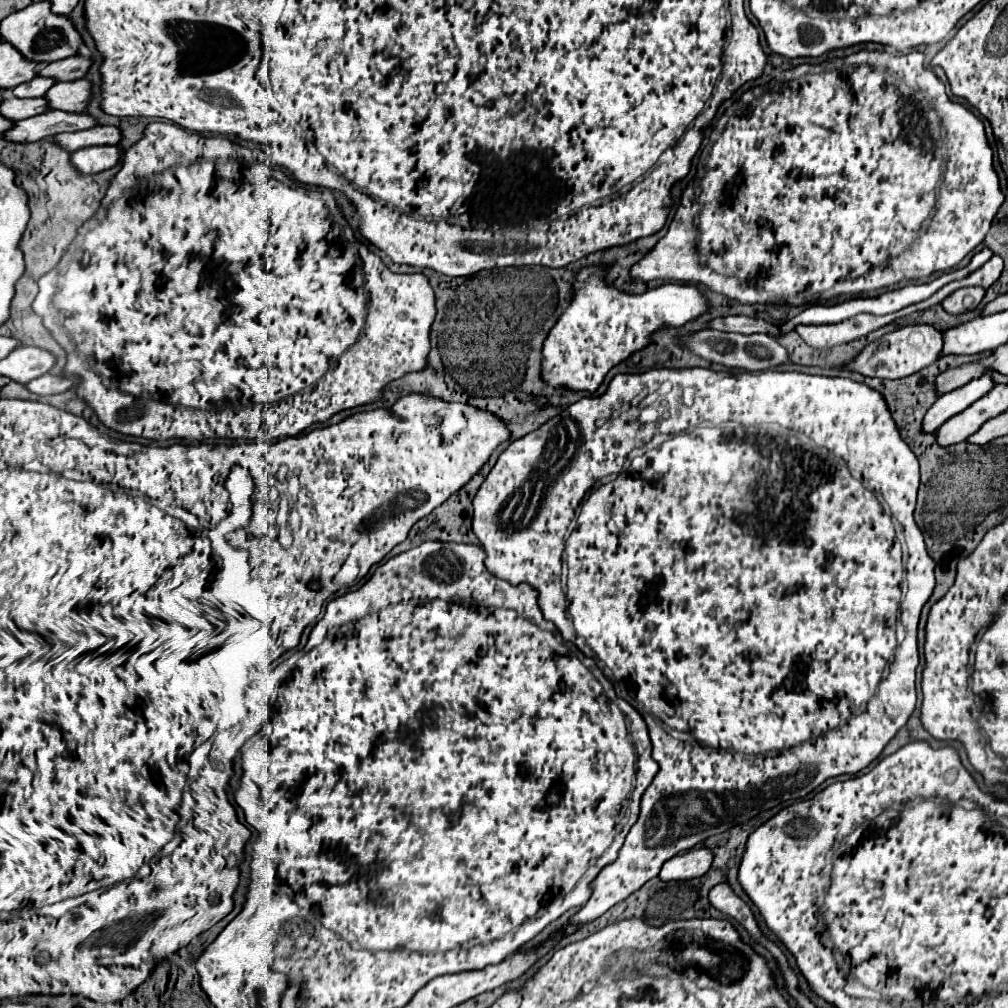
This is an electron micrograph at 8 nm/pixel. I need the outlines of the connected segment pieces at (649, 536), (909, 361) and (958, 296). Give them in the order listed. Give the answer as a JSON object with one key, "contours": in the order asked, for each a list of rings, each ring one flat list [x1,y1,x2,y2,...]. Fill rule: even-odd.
{"contours":[[[653,368,649,370,649,372,645,372,645,374,617,374,617,376,611,380,611,384,609,384,609,388,607,388,607,392,605,392,603,396,599,396,599,398,581,398,579,402,575,402,575,404,571,404,567,410,563,410,559,416,555,416,553,420,545,422,539,430,529,432,529,434,523,436,521,440,511,442,509,448,499,456,497,464,493,466,493,470,489,472,489,476,485,478,485,482,481,484,477,496,475,496,475,500,473,500,473,508,475,508,475,514,473,514,473,532,477,534,479,542,483,544,485,554,487,554,487,560,485,560,487,570,489,570,489,572,495,572,495,576,499,576,499,578,511,582,513,586,517,586,517,584,521,584,521,582,527,582,527,584,531,584,533,588,537,588,539,591,538,603,543,616,556,626,559,632,561,632,563,639,574,644,586,644,586,640,589,642,589,646,593,648,593,652,599,656,599,660,603,660,603,662,607,664,607,668,611,668,611,672,613,672,613,676,615,676,615,682,617,682,619,688,625,692,625,696,627,696,629,700,637,700,637,704,641,704,641,706,643,706,643,712,649,716,649,718,645,718,645,722,647,722,649,736,651,736,651,742,653,742,653,760,659,764,657,776,653,778,651,786,649,786,649,788,645,790,645,794,643,794,639,820,635,822,635,826,633,826,631,832,627,834,627,840,625,840,625,844,623,844,623,848,621,848,621,852,619,852,619,860,615,860,613,864,609,864,609,868,603,868,603,870,601,870,601,876,597,876,597,880,593,882,593,896,589,898,589,902,587,902,575,916,571,916,571,922,573,922,573,924,593,922,595,918,599,918,601,914,605,914,611,906,615,906,617,902,625,900,629,894,633,894,635,890,639,890,645,882,649,882,651,878,655,878,655,876,659,874,659,870,661,870,661,866,663,866,665,860,673,858,673,856,679,854,679,852,691,850,691,848,697,846,697,844,703,844,709,836,721,834,721,832,725,832,725,830,729,830,729,828,733,828,733,826,737,826,737,824,743,824,743,822,751,820,753,816,757,816,757,812,775,808,775,806,779,806,779,804,783,804,783,802,803,800,803,798,807,798,815,788,819,788,827,778,835,778,835,776,841,776,841,774,857,774,859,770,867,768,867,766,881,754,881,750,887,746,887,742,899,732,899,728,903,728,903,726,907,724,909,716,911,716,913,710,915,710,915,700,917,700,917,698,915,698,915,670,917,670,917,666,919,666,917,622,919,622,919,614,921,614,923,604,929,600,929,596,931,596,931,592,933,592,933,588,935,588,935,574,933,574,935,564,933,564,933,558,927,554,927,548,925,548,921,530,917,528,917,524,915,524,915,520,913,520,917,488,919,488,917,458,913,456,913,452,909,450,909,446,901,440,901,436,899,436,899,432,897,432,897,426,893,424,893,418,891,418,889,410,885,408,885,400,881,400,881,394,879,394,879,392,873,392,869,386,859,384,859,382,853,382,853,380,849,380,849,378,807,376,807,374,801,374,801,372,777,372,777,370,729,374,729,372,713,372,713,370,705,370,705,368],[687,386,693,388,693,406,689,406,689,408,679,404,679,398,682,395,683,388,687,388],[649,394,650,400,652,400,654,396,654,399,656,398,655,400,660,401,660,406,658,402,658,408,661,408,662,411,664,409,665,428,661,428,661,432,663,432,663,434,677,434,677,436,675,436,673,440,667,440,667,442,661,444,659,448,647,452,645,456,635,458,635,460,631,462,631,468,629,468,627,472,623,472,623,464,625,464,625,458,629,456,629,452,631,452,633,448,639,448,639,446,643,446,643,444,647,442,647,438,638,437,640,431,642,431,643,425,637,420,637,418,639,418,639,408,637,408,637,406,639,405,640,399,644,398,645,395,647,397],[849,466,851,466,851,468,863,468,863,470,861,470,861,472,863,472,863,482,861,482,861,480,855,480,855,478,849,474],[611,474,617,474,615,482,605,484,605,486,599,486,599,488,593,490,593,486,595,486,603,476,611,476],[589,490,593,490,593,492,591,492,589,498,585,500,585,504,583,504,583,508,581,508,581,514,579,514,579,520,577,520,577,528,571,533,571,536,568,537,565,544,565,532,567,532,567,528,569,528,569,522,573,520,577,506,581,504,581,500,585,498,585,494,587,494],[873,492,879,494,879,496,883,496,883,500,885,500,887,506,889,506,890,513,883,508,883,504,877,500,877,496,875,496],[535,498,539,498,537,510,529,508,529,500,535,500],[563,550,565,550,566,553,565,562,567,566,569,566,567,600,569,600,569,614,571,614,571,618,573,618,573,624,571,620,568,620,569,615,565,612,567,609,566,596,561,585],[898,620,901,620,905,634,907,634,907,638,903,640,903,644,899,644,896,640],[889,656,893,656,893,664,889,666,889,674,885,676,885,680,881,680],[869,692,875,692,875,694,873,694,873,700,867,702,867,694,869,694],[693,792,705,792,705,794,713,792,713,796,717,796,717,804,721,804,721,820,717,820,717,824,713,824,713,828,697,828,697,832,689,832,689,828,685,828,685,824,681,824,681,820,677,820,677,812,673,812,673,804,669,804,669,800,677,800,677,796,693,796]],[[929,324,905,326,905,328,899,328,895,332,889,332,889,334,881,336,879,340,871,342,853,360,849,360,847,364,843,364,841,368,843,370,849,370,849,372,859,372,863,376,897,380,897,378,911,376,911,374,919,372,921,368,933,364,941,356,941,344,943,344,941,332,935,330]],[[975,286,975,288,959,288,957,292,953,292,951,296,947,296,941,304,945,308,945,312,953,314,953,316,961,316,965,312,971,312,979,306,979,302,983,300,985,290]]]}

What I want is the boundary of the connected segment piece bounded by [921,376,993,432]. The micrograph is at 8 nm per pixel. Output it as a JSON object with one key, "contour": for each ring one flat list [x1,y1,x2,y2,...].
{"contour":[[985,376,985,380,973,380,973,384,965,384,965,388,957,388,957,392,949,392,945,396,939,396,935,404,927,410,923,418,923,432,937,432,937,428,949,420,951,416,963,412,969,408,975,400,985,396,993,388,991,376]]}

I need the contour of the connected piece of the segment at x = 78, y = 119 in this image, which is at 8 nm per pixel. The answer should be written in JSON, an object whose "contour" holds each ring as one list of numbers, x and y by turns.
{"contour":[[43,112,39,116,13,122,9,130,5,130,1,136,9,142,37,142,61,132,77,132,87,130,95,126,97,122,81,112,81,114,69,114,69,112]]}

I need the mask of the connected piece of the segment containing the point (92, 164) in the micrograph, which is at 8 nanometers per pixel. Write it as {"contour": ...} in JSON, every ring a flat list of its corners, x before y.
{"contour":[[89,146,71,154,71,166,81,174,97,174,109,170,119,160,117,146]]}

